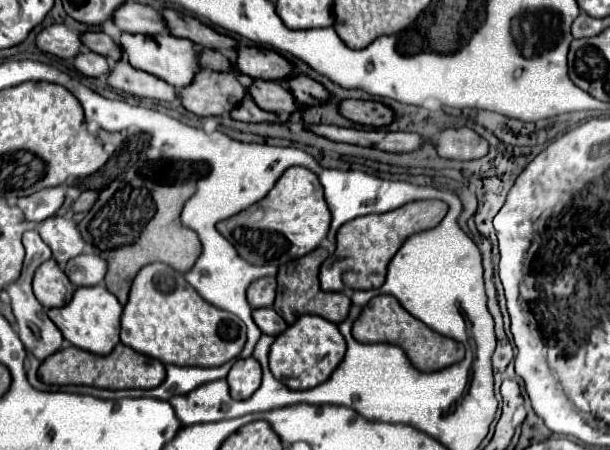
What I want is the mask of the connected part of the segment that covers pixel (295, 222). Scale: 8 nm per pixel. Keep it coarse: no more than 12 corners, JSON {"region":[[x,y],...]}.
{"region":[[290,167],[216,227],[248,263],[280,267],[320,245],[318,177]]}

